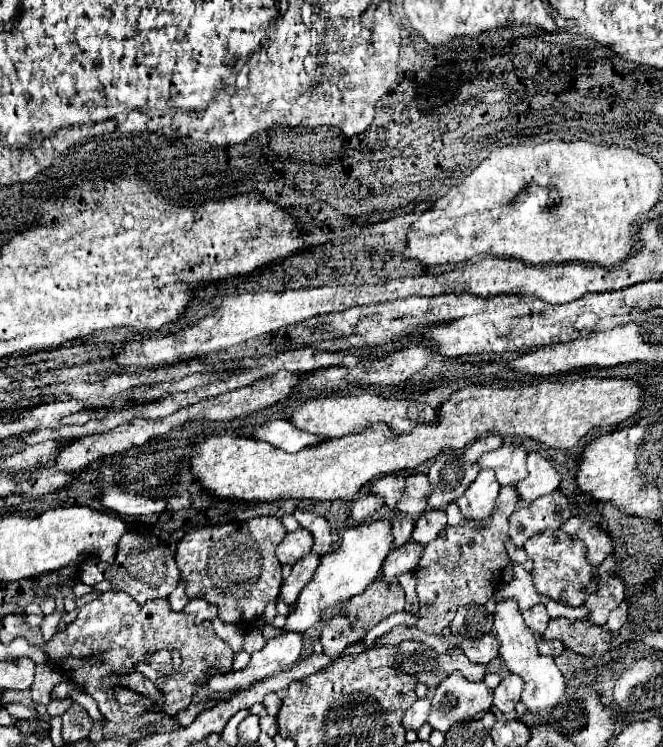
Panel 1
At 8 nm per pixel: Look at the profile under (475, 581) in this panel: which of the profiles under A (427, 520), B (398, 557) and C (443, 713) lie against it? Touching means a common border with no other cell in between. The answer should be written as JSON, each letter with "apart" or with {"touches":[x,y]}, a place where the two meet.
{"A":{"touches":[437,535]},"B":{"touches":[419,559]},"C":"apart"}

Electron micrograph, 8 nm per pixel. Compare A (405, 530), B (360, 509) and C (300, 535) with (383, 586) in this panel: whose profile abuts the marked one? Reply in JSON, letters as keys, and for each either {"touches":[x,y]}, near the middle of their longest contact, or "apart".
{"A":"apart","B":"apart","C":"apart"}

